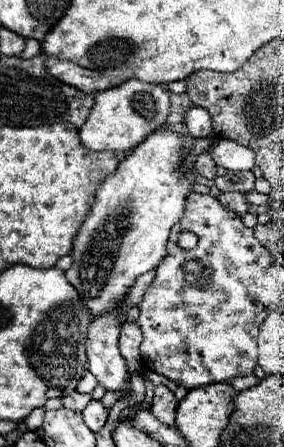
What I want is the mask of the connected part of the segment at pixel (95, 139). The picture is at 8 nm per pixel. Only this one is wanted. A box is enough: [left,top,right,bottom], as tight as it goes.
[80,79,170,151]

